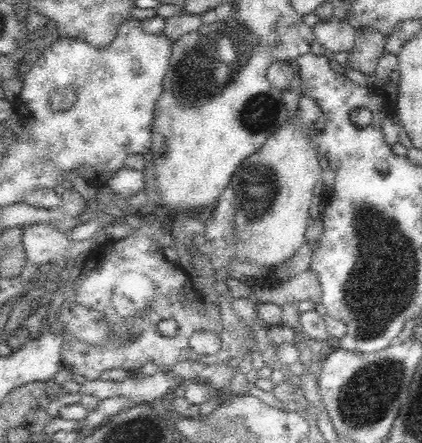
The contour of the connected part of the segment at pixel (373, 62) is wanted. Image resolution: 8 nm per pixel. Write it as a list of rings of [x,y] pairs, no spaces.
[[[355,29],[355,41],[348,51],[346,66],[373,75],[378,61],[385,53],[387,36],[374,29]]]

